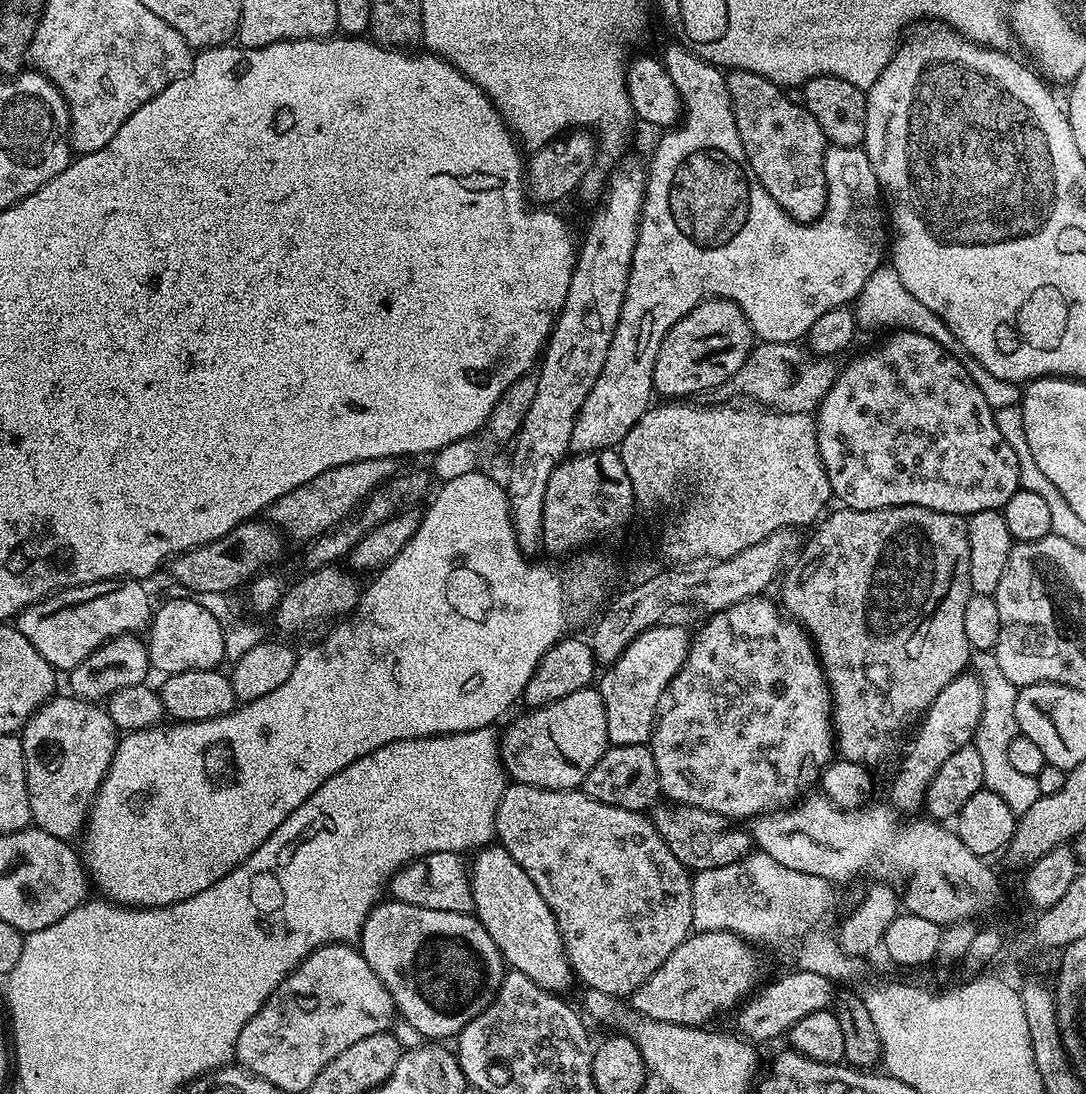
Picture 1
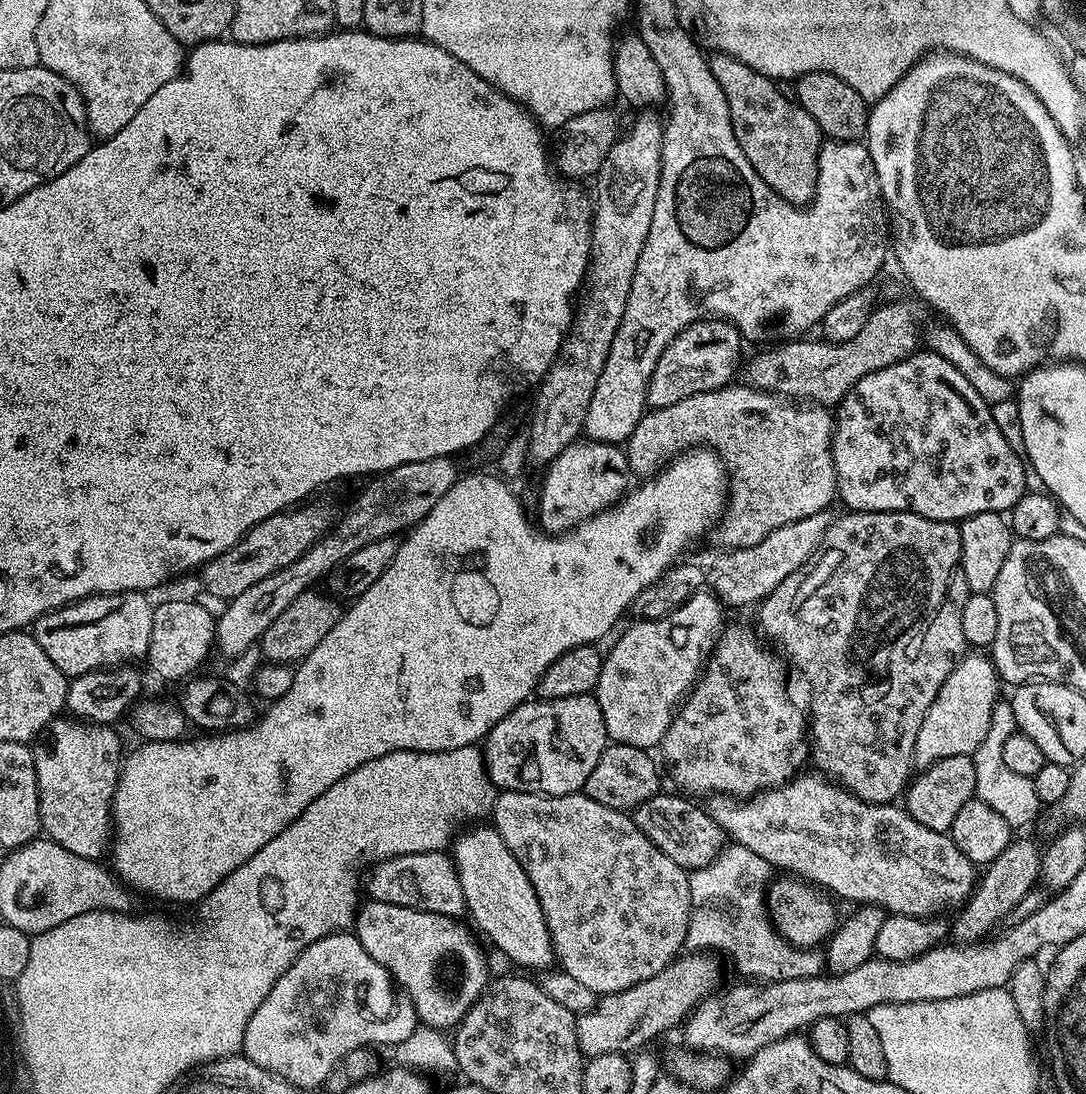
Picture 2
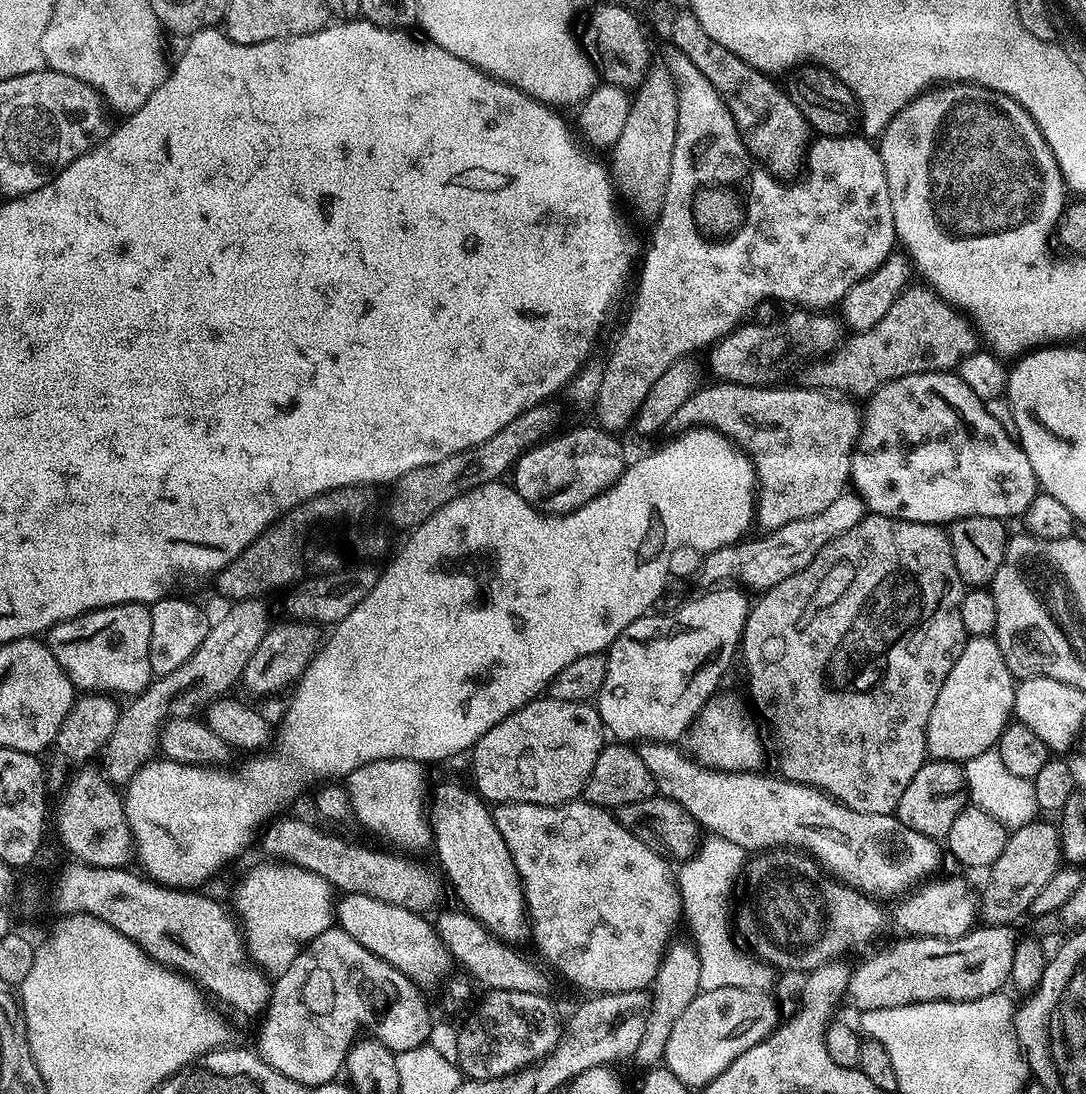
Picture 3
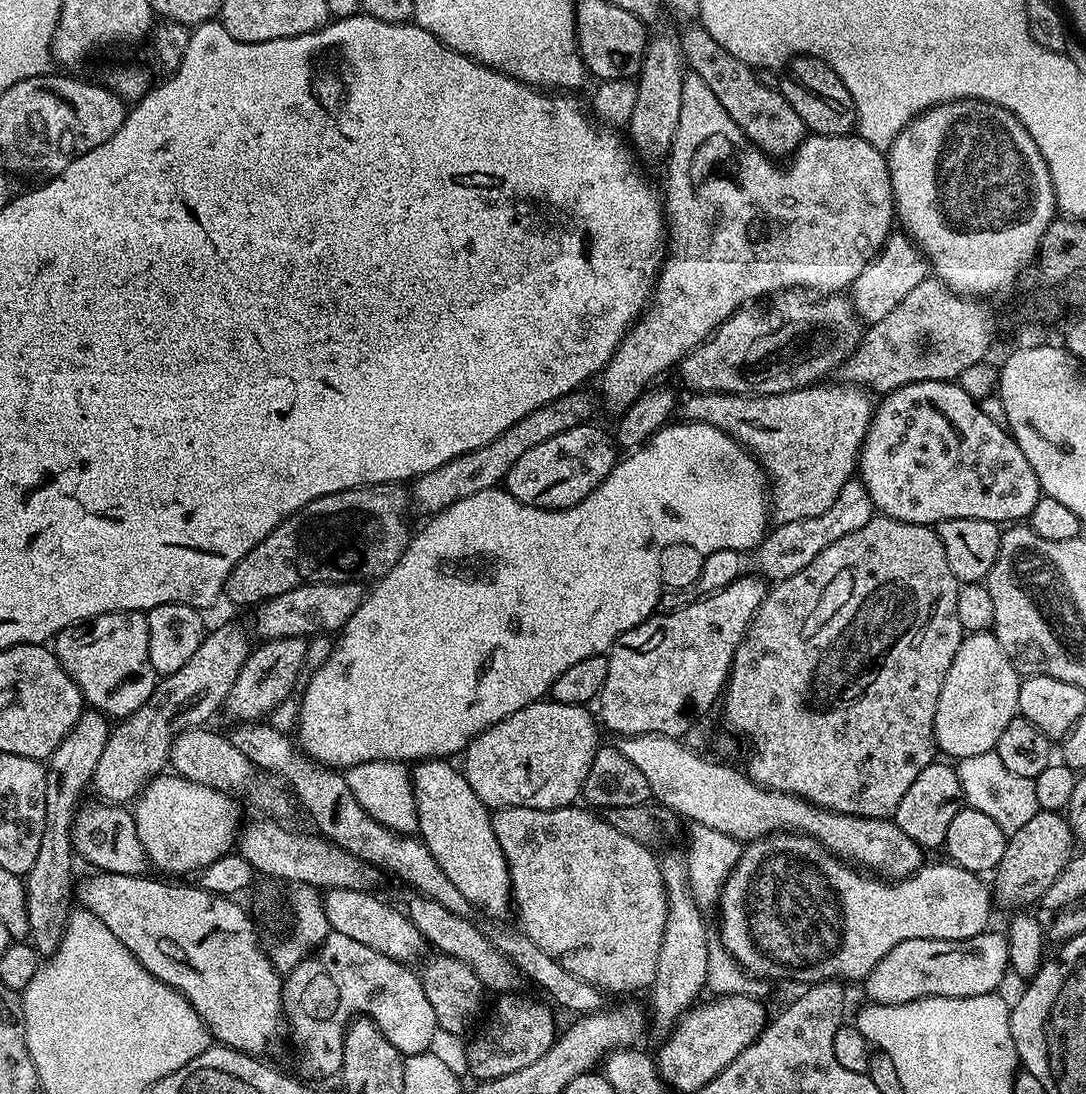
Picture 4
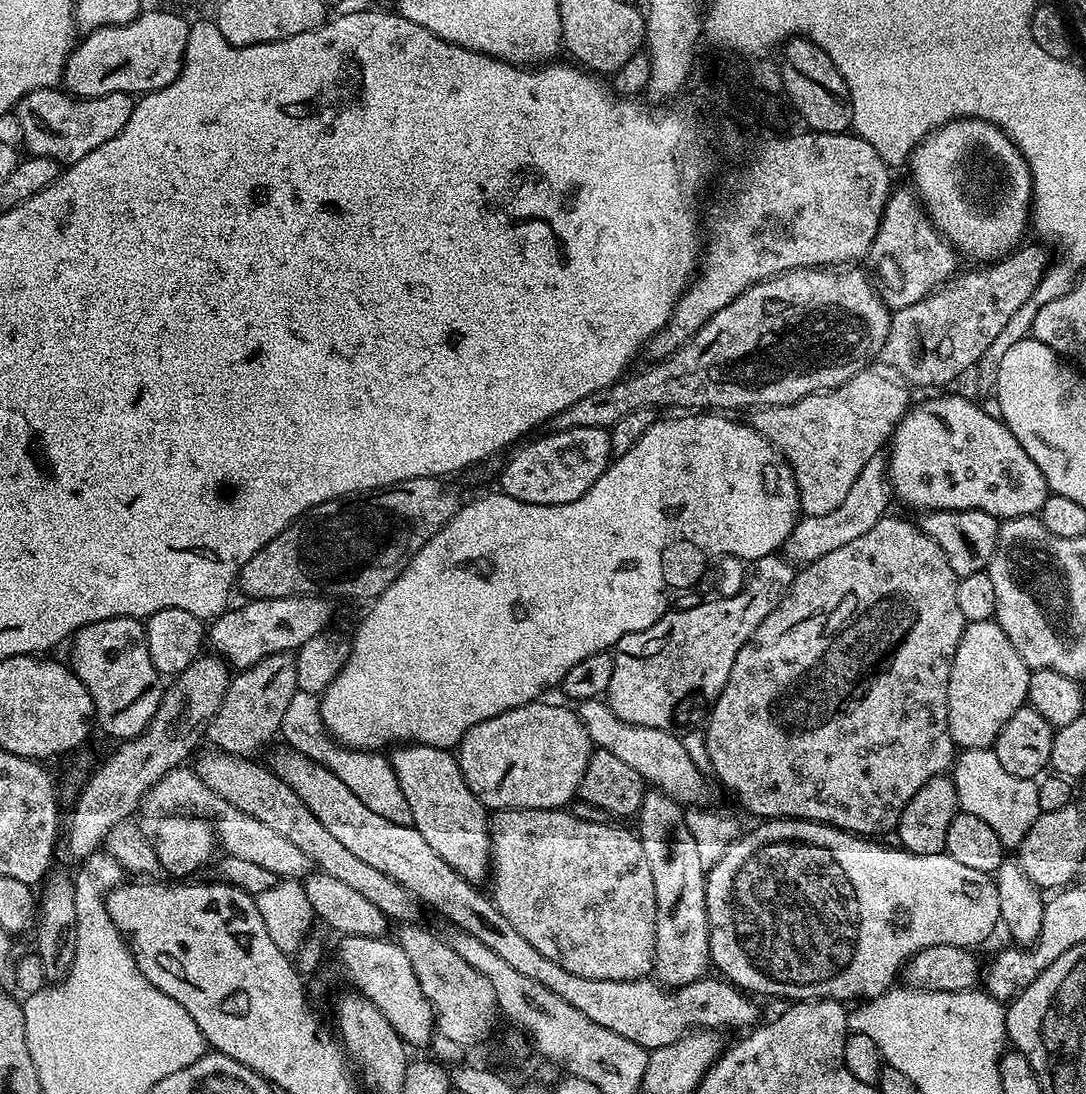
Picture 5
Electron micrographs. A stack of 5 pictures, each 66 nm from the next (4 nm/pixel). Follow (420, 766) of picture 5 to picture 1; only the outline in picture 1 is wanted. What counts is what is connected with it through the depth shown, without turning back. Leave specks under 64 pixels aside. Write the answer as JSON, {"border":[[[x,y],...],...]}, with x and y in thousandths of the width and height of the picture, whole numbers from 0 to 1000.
{"border":[[[447,773],[437,780],[438,787],[434,787],[433,800],[435,802],[435,829],[439,841],[448,846],[451,857],[464,873],[465,882],[469,886],[475,886],[484,893],[490,895],[494,901],[509,909],[519,909],[526,899],[529,899],[529,889],[523,878],[523,872],[519,867],[517,854],[514,850],[514,843],[503,828],[503,821],[495,817],[495,810],[488,806],[488,799],[473,788],[473,784],[465,775],[459,773]]]}

